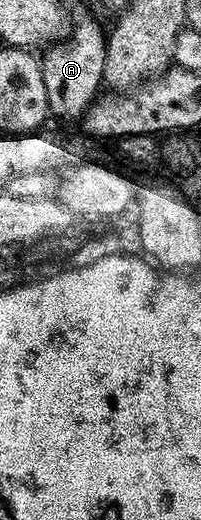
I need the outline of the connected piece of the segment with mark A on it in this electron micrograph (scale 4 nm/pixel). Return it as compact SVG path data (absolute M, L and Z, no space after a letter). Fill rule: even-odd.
M87 19L80 27L72 26L66 39L46 48L41 66L47 106L52 116L78 120L100 94L105 69L107 35L93 20Z

